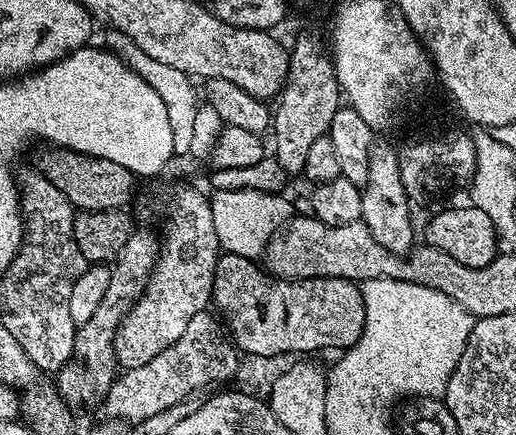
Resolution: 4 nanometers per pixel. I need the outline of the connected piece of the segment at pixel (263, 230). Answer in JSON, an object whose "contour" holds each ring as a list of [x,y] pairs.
{"contour":[[[215,189],[210,196],[209,204],[213,215],[214,232],[224,252],[247,256],[261,257],[266,251],[277,230],[291,215],[290,206],[283,195],[271,192],[258,192],[252,189],[242,191]]]}

